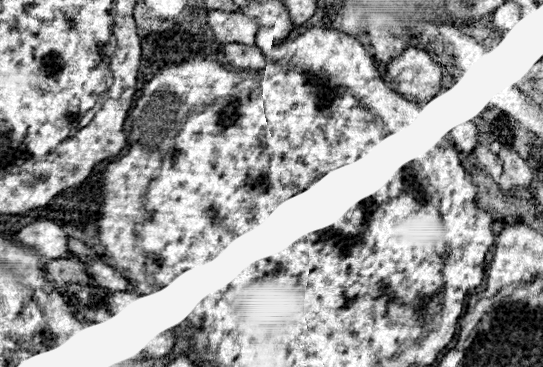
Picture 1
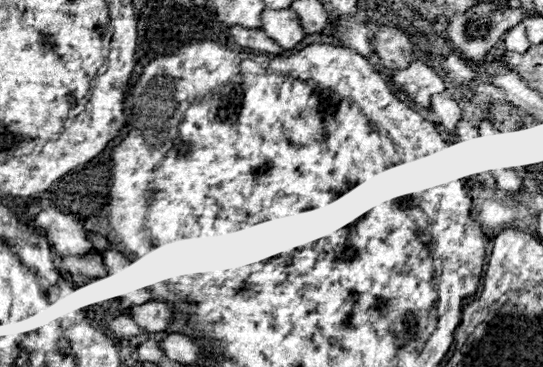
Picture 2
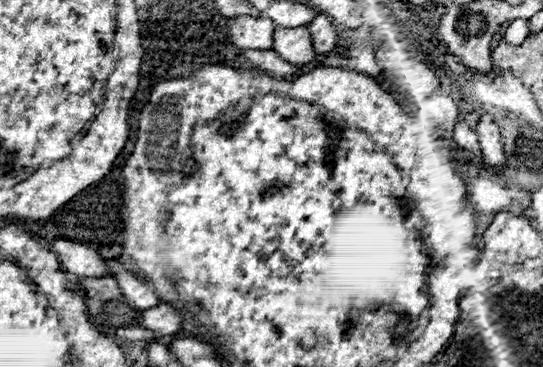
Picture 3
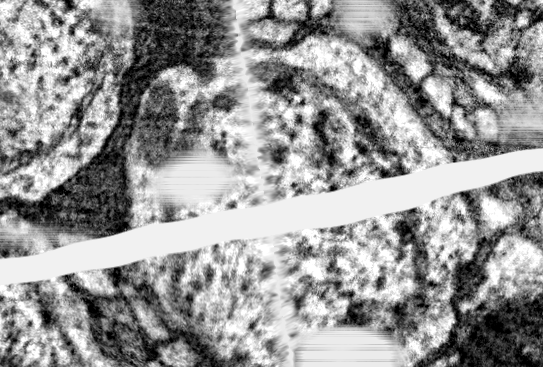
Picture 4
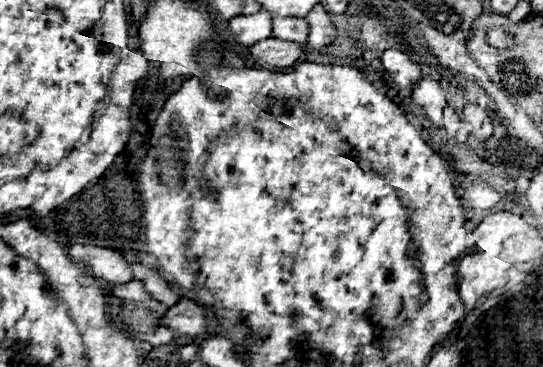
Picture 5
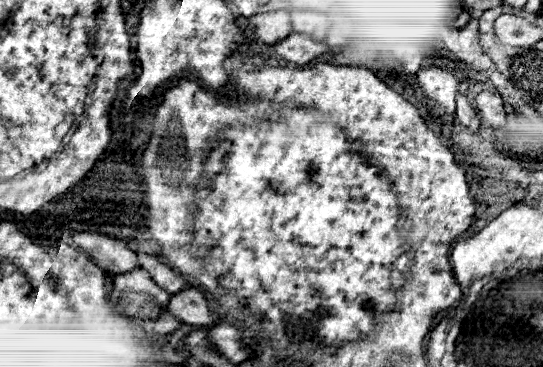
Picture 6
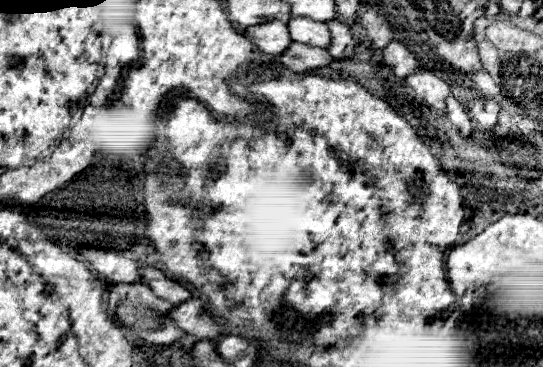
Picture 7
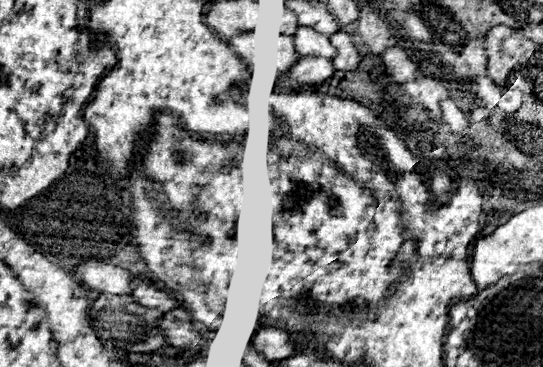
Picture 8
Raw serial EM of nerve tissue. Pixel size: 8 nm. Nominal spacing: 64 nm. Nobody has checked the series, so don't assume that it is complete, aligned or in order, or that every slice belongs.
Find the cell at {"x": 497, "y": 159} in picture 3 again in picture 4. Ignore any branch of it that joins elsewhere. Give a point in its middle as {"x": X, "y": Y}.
{"x": 487, "y": 122}

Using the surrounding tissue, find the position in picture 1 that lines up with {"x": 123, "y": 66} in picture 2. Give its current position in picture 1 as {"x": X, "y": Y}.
{"x": 126, "y": 87}

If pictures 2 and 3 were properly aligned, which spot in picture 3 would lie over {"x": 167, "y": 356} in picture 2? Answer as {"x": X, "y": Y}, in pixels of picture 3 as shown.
{"x": 168, "y": 360}

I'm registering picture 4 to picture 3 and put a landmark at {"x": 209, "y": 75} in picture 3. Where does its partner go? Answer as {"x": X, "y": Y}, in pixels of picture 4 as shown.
{"x": 205, "y": 58}

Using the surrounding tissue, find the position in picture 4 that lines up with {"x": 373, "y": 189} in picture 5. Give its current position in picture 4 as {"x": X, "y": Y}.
{"x": 360, "y": 164}

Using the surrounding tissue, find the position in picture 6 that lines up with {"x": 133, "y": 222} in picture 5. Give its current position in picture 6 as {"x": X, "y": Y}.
{"x": 130, "y": 209}

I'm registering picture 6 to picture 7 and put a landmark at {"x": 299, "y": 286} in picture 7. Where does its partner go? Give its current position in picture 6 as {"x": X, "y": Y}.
{"x": 305, "y": 277}

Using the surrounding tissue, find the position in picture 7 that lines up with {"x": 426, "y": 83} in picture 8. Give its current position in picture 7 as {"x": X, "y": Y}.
{"x": 424, "y": 72}

